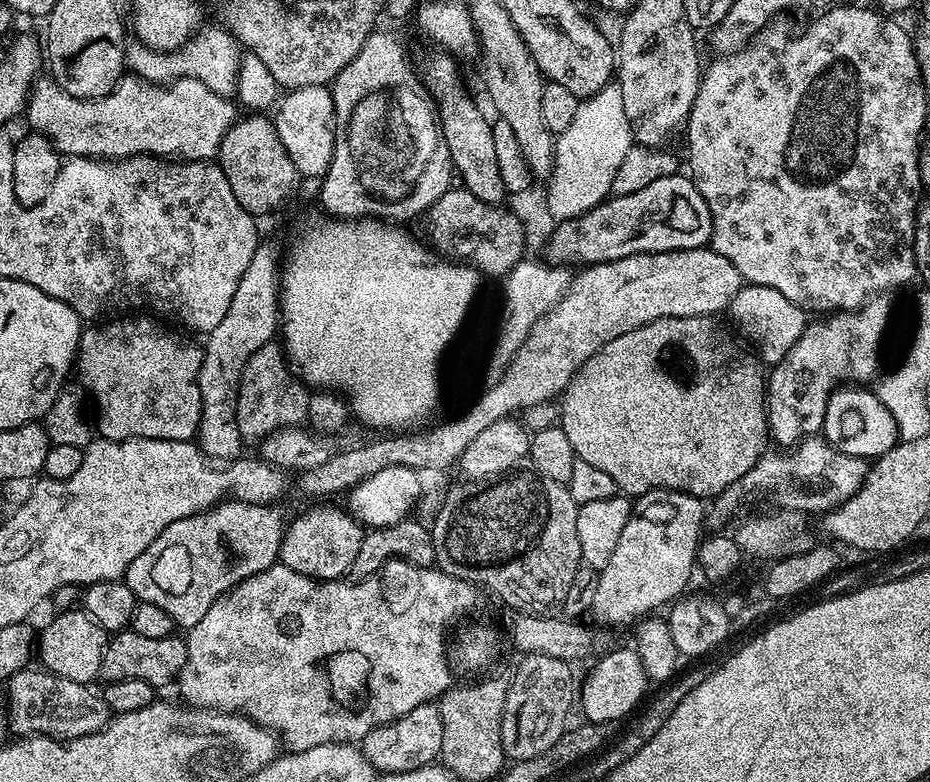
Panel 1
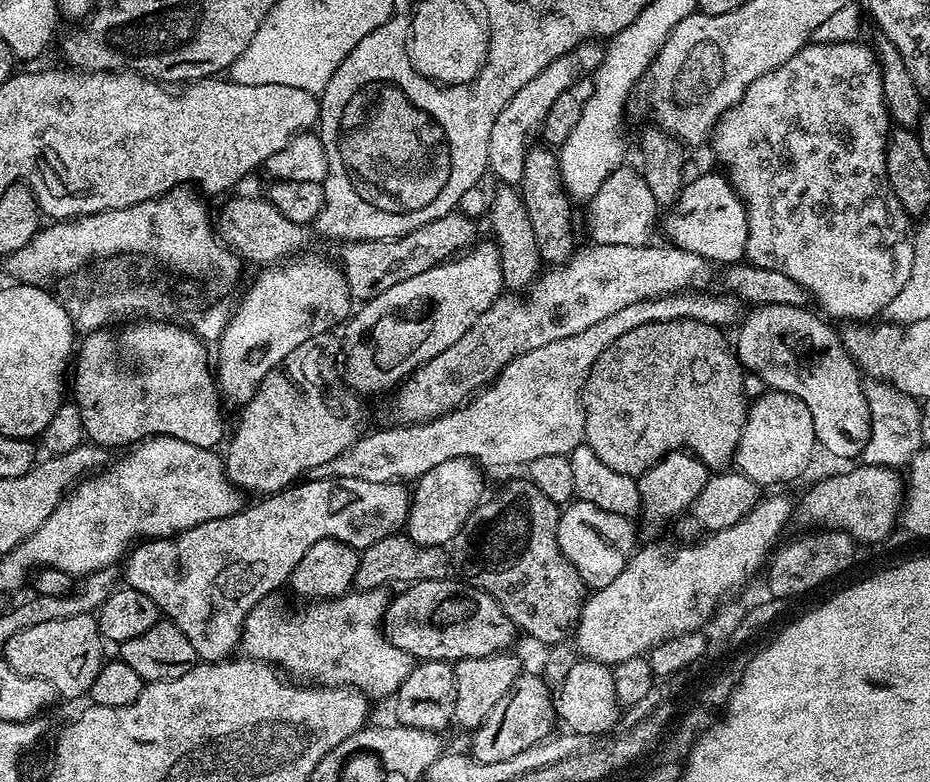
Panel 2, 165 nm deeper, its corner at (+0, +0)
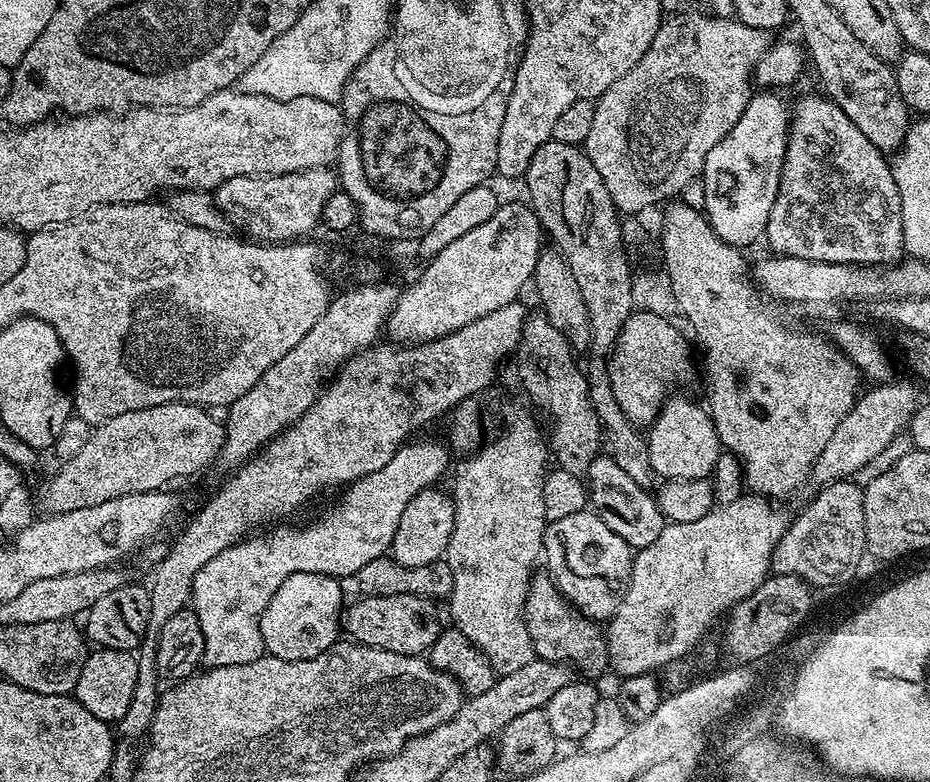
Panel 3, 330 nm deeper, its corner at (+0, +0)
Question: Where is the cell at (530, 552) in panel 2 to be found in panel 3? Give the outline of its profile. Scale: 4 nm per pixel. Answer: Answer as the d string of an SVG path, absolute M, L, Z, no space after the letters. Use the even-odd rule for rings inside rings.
M533 575L524 603L524 621L539 659L585 668L588 672L600 672L609 667L605 629L597 621L581 614L556 588L551 576Z

